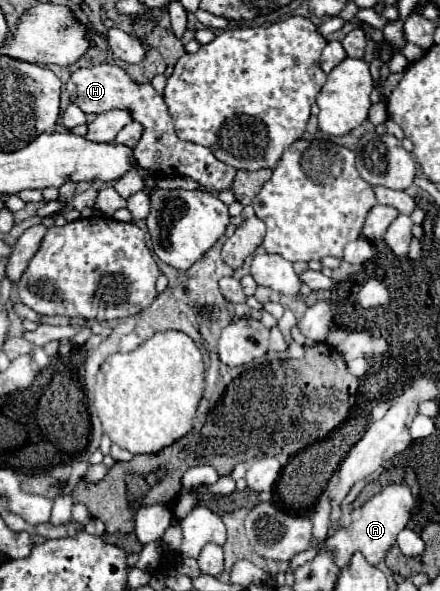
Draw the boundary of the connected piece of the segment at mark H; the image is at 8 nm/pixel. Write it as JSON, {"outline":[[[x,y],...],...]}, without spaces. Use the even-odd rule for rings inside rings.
{"outline":[[[98,64],[92,68],[78,68],[66,82],[66,90],[70,94],[70,100],[76,106],[80,106],[86,114],[102,114],[114,108],[126,108],[132,120],[142,124],[144,132],[142,140],[134,146],[134,160],[138,160],[142,168],[150,168],[152,178],[158,180],[168,176],[188,176],[200,188],[206,188],[214,194],[232,188],[236,170],[230,168],[228,164],[222,164],[208,148],[184,142],[176,136],[172,118],[168,114],[168,106],[162,94],[158,94],[150,82],[140,84],[132,80],[132,76],[116,64]]]}

